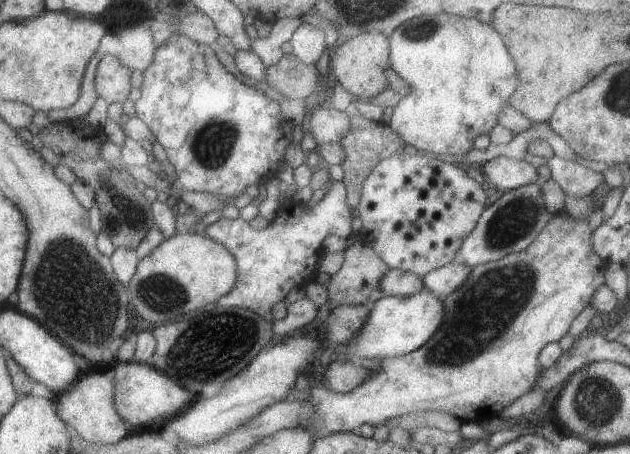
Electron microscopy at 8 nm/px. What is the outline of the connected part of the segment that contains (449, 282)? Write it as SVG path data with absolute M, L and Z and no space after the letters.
M449 263L440 269L435 269L427 273L423 279L424 289L429 289L433 295L437 295L439 299L445 299L455 289L459 289L465 281L467 275L472 271L461 263Z

